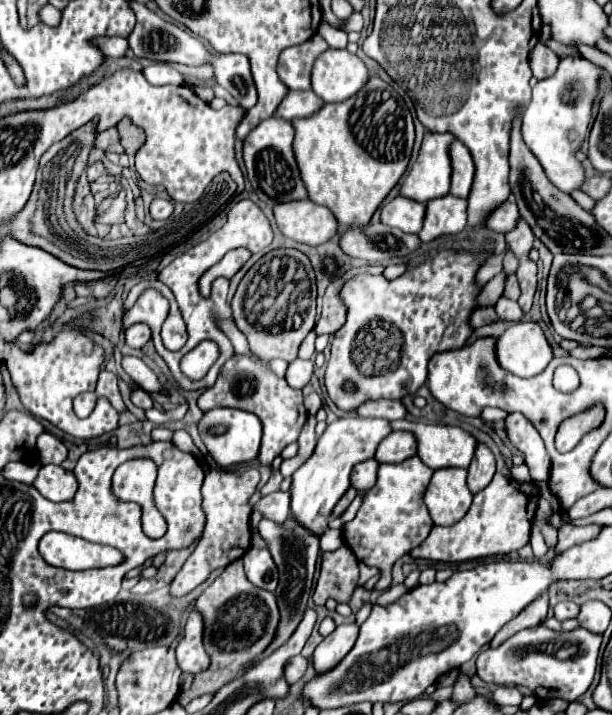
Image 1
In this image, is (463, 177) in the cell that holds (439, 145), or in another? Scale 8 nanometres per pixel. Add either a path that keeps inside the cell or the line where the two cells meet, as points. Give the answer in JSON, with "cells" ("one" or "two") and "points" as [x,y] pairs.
{"cells":"two","points":[[449,194],[451,186],[451,177],[453,174],[452,159],[450,156],[449,149],[452,147],[452,144],[456,140]]}

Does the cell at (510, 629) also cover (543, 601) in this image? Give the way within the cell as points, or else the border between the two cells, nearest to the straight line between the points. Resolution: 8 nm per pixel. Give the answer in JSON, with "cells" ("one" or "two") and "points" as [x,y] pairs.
{"cells":"one","points":[[527,619]]}

